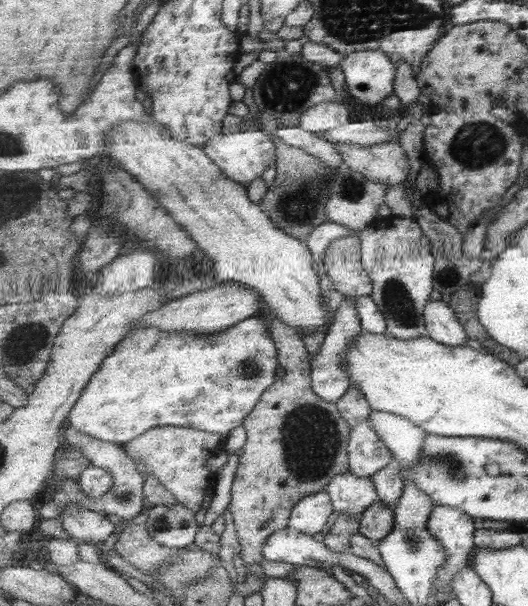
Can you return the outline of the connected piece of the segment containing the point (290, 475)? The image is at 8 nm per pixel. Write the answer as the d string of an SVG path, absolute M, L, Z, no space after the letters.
M279 318L271 321L272 337L279 345L281 367L286 370L282 380L277 380L260 399L256 409L245 424L248 432L247 443L243 447L244 454L232 488L232 501L228 509L235 519L240 542L242 542L242 557L244 566L260 562L266 558L264 548L268 538L291 525L294 508L308 495L327 489L334 477L351 471L349 449L353 428L343 416L339 405L326 401L315 392L313 385L313 356L308 344L301 337L297 328L287 325Z

